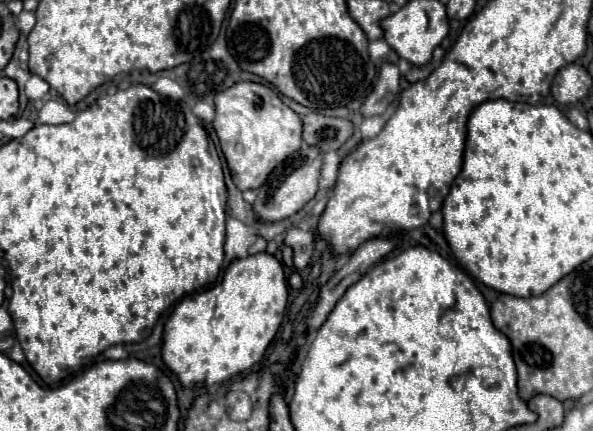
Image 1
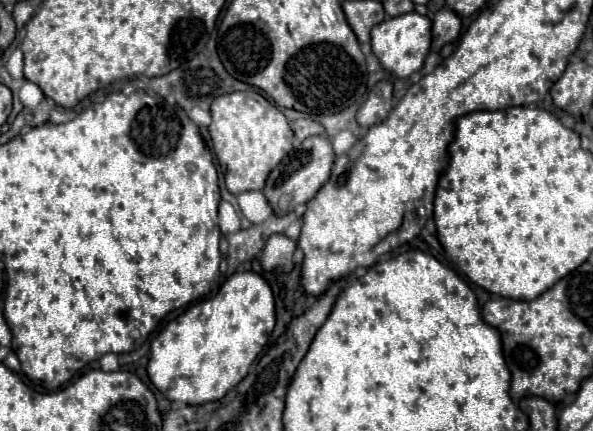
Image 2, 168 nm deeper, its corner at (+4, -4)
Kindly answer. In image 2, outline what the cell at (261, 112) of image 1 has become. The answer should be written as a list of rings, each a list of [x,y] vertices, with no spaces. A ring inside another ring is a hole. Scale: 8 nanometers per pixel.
[[[254,90],[218,96],[212,102],[210,112],[213,153],[216,161],[226,166],[224,180],[228,192],[242,194],[246,190],[262,190],[272,168],[292,150],[294,132],[290,130],[286,116]]]

